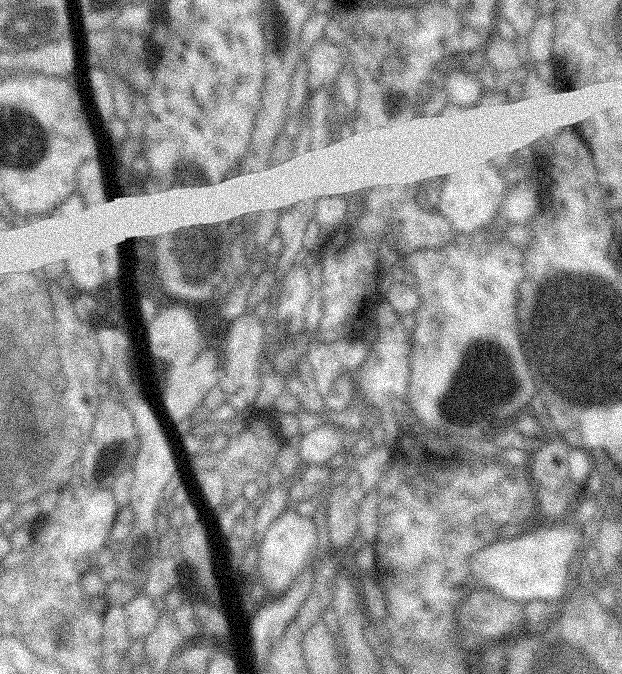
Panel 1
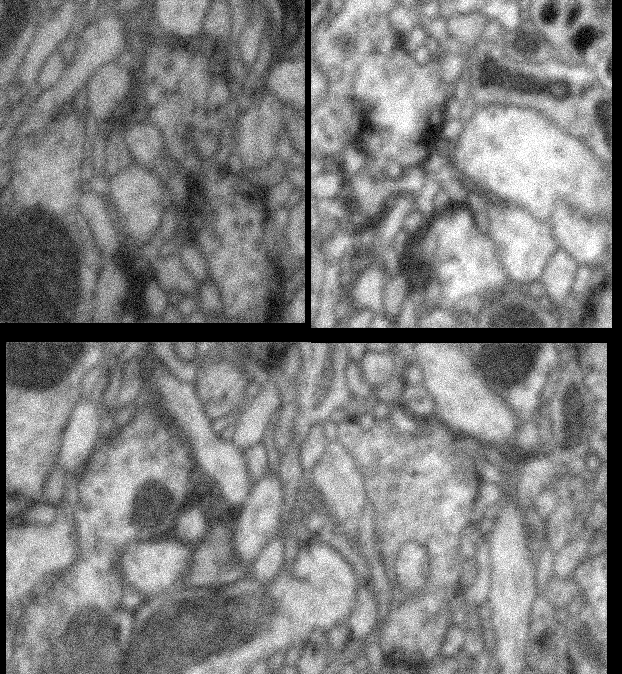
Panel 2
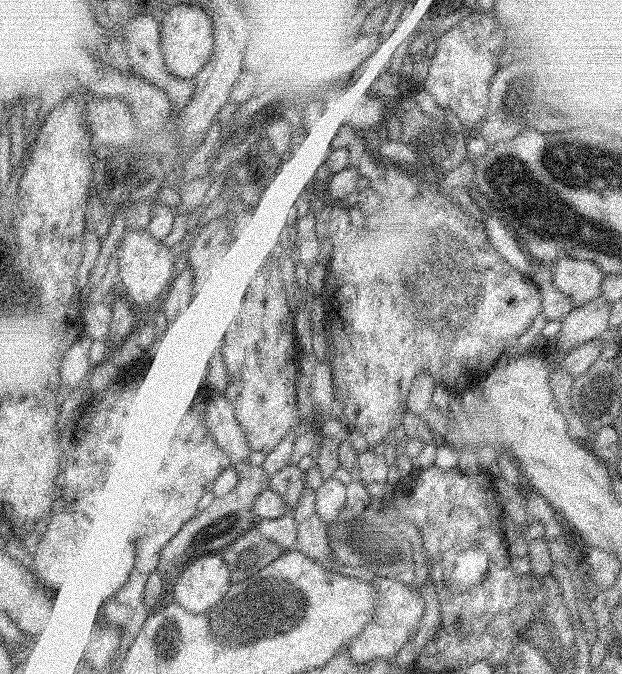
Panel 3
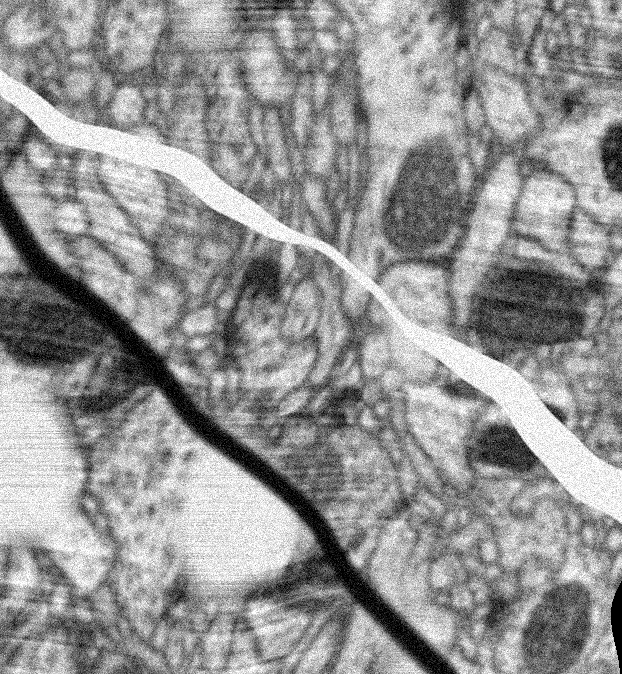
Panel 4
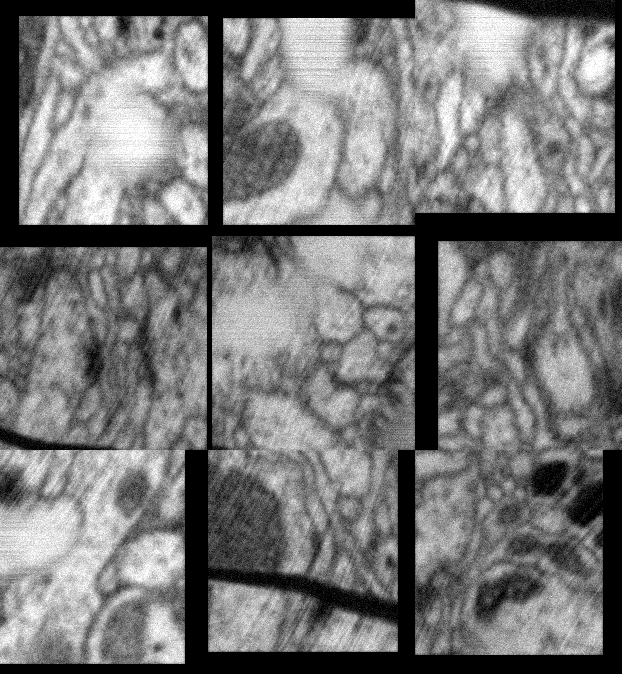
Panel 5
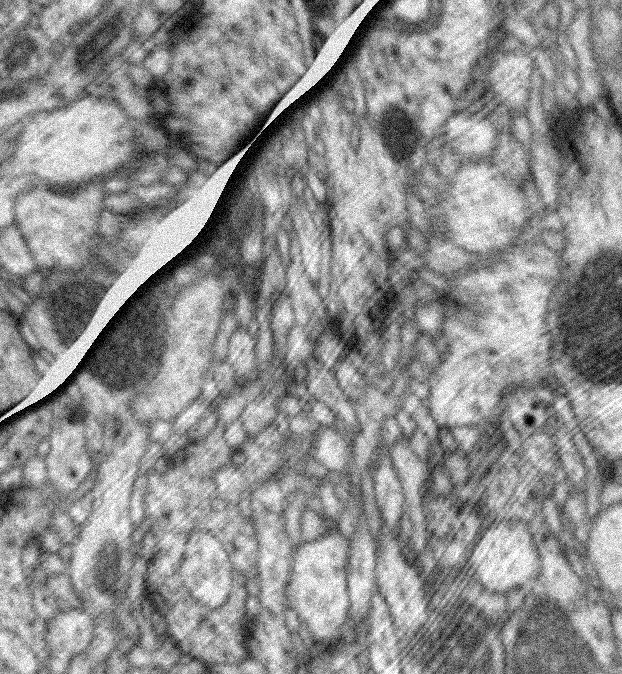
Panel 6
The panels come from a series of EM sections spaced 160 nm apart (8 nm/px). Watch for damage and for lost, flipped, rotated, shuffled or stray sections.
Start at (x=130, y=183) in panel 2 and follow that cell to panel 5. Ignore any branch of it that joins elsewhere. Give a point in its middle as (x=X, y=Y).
(x=348, y=465)

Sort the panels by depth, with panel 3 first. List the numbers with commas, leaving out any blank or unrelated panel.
3, 5, 2, 6, 1, 4

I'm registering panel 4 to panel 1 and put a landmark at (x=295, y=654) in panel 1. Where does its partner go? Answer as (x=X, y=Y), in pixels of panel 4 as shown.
(x=247, y=668)

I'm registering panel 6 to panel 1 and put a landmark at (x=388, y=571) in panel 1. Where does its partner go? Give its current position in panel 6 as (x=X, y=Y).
(x=432, y=565)

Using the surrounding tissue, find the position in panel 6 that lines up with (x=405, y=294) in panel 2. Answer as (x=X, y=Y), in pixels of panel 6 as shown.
(x=212, y=282)

